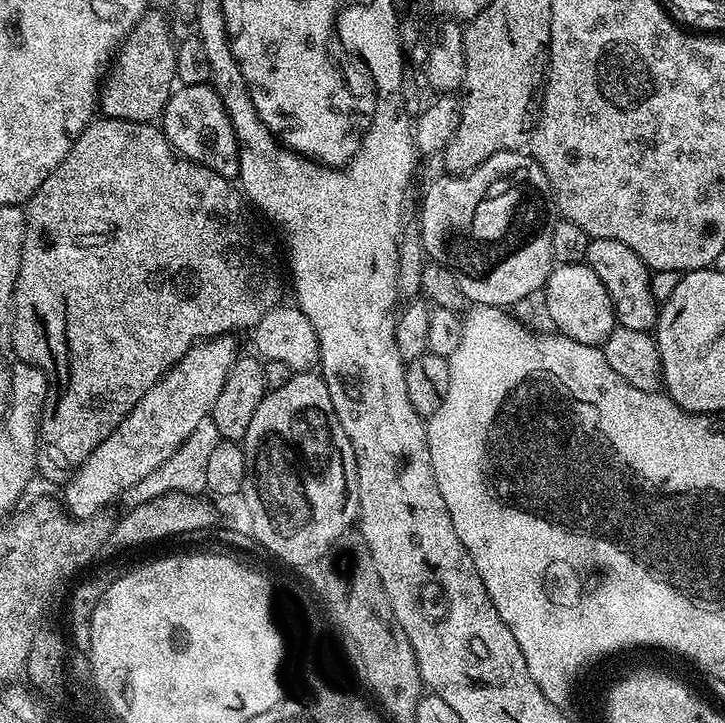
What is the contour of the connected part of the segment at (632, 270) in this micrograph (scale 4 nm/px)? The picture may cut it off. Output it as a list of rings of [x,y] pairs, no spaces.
[[[614,238],[589,239],[584,255],[584,263],[602,278],[606,290],[616,310],[616,323],[626,330],[638,330],[651,333],[656,327],[658,300],[652,297],[652,288],[648,285],[650,269],[622,242],[614,242]]]

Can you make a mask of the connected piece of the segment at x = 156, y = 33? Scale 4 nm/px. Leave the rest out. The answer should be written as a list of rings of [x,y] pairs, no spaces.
[[[149,10],[119,49],[118,59],[107,73],[98,104],[107,119],[147,124],[163,113],[176,83],[176,44],[172,32],[160,10]]]

